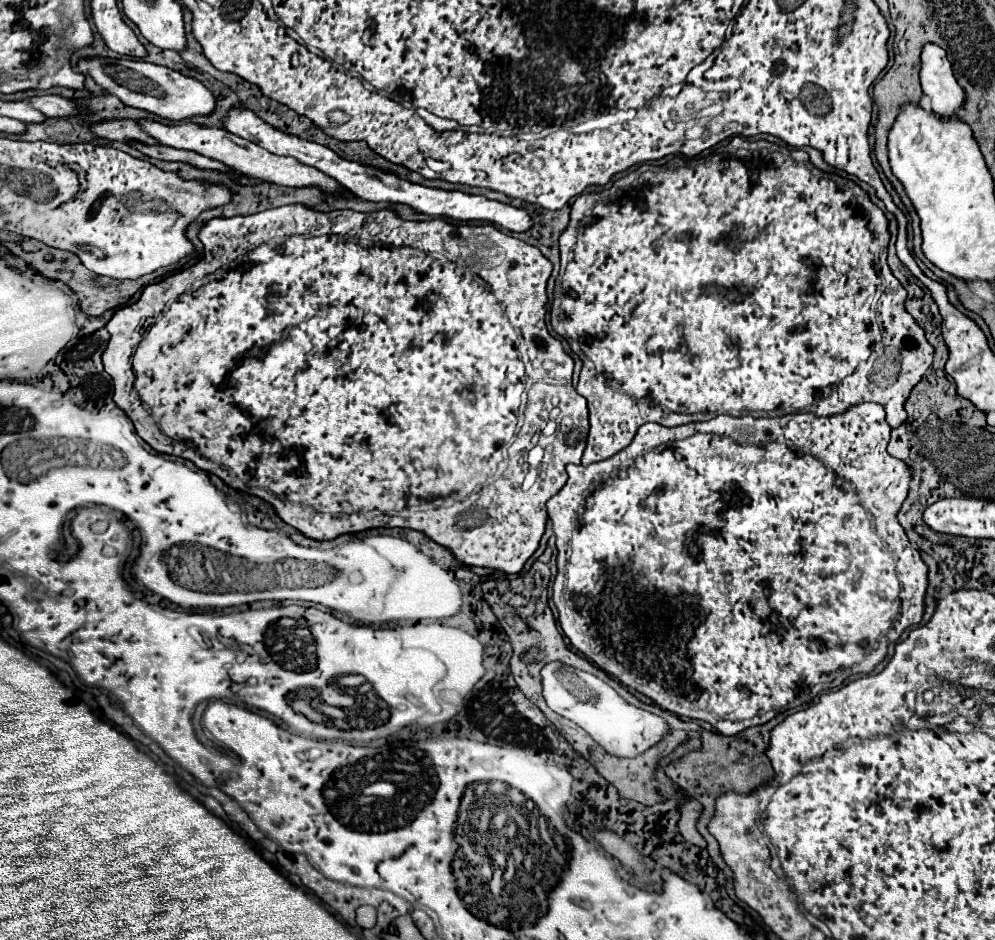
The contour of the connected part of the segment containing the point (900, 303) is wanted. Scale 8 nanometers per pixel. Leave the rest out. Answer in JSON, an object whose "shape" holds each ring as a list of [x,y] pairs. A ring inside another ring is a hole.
{"shape":[[[736,136],[726,146],[712,148],[708,156],[674,156],[662,166],[642,164],[604,190],[596,192],[596,198],[584,198],[584,202],[588,202],[588,206],[580,210],[580,198],[576,198],[570,212],[570,222],[560,236],[560,274],[556,278],[554,300],[550,306],[550,312],[556,314],[556,318],[564,326],[570,344],[580,354],[584,354],[582,362],[590,360],[594,368],[602,372],[596,374],[596,370],[582,370],[580,382],[576,386],[578,394],[586,398],[590,408],[590,434],[582,464],[600,462],[618,454],[632,442],[636,430],[646,422],[656,422],[672,428],[686,422],[702,422],[706,416],[720,414],[764,416],[768,412],[812,412],[816,416],[838,416],[846,414],[852,406],[858,406],[862,402],[876,402],[884,406],[886,422],[892,430],[904,424],[904,404],[912,388],[930,368],[934,360],[934,348],[924,338],[924,330],[906,312],[906,290],[892,276],[887,263],[890,240],[888,220],[854,180],[816,168],[810,162],[808,154],[800,148],[790,148],[788,158],[786,146],[772,144],[768,140],[746,140]],[[882,326],[884,340],[878,340],[876,334],[880,336]],[[656,406],[664,406],[664,410],[678,414],[656,412]]]}

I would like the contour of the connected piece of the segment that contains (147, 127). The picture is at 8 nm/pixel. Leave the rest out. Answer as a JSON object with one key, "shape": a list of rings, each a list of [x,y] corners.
{"shape":[[[140,118],[136,120],[136,124],[148,134],[152,136],[154,140],[166,144],[166,146],[174,146],[174,148],[184,148],[184,150],[194,150],[194,152],[200,152],[204,156],[210,156],[234,170],[240,170],[242,174],[248,174],[248,176],[254,176],[254,178],[260,178],[260,180],[266,180],[266,182],[274,182],[274,184],[280,184],[280,186],[294,186],[294,188],[300,188],[300,186],[320,186],[322,190],[326,192],[338,192],[338,182],[332,180],[330,176],[324,176],[320,170],[316,168],[310,168],[310,166],[304,166],[300,162],[296,162],[294,158],[286,158],[286,156],[274,156],[270,154],[268,150],[224,130],[224,128],[214,128],[214,126],[198,126],[194,124],[192,120],[182,120],[182,122],[174,122],[174,124],[162,124],[158,120],[152,120],[152,118]]]}

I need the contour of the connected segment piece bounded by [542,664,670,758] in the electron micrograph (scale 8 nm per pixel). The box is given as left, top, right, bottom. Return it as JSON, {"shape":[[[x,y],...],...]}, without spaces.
{"shape":[[[548,664],[542,670],[542,684],[544,684],[542,694],[548,708],[572,720],[574,724],[578,724],[610,756],[636,758],[638,754],[650,750],[652,746],[656,746],[660,740],[664,740],[670,734],[670,726],[666,724],[664,718],[628,704],[622,696],[616,694],[612,686],[608,686],[606,682],[602,682],[600,678],[588,672],[572,670],[568,666]]]}

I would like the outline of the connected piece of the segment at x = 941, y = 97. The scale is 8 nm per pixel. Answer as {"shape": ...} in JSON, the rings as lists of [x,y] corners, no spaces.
{"shape":[[[926,42],[920,54],[920,84],[924,94],[932,102],[932,110],[940,116],[952,116],[962,110],[964,92],[960,90],[952,64],[946,58],[946,52],[934,44]]]}

